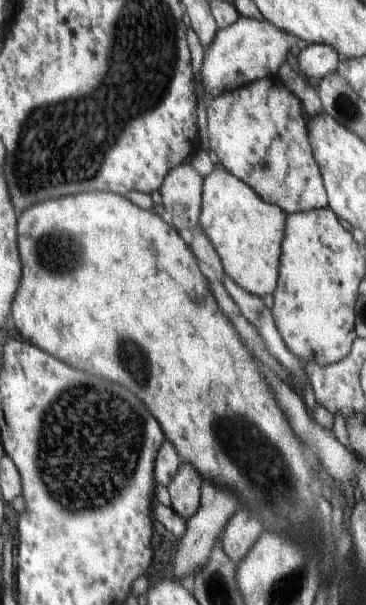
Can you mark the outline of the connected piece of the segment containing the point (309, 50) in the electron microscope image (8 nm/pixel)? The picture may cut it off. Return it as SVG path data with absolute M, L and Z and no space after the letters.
M308 44L297 56L298 68L308 79L324 78L324 75L336 71L339 54L325 44Z

